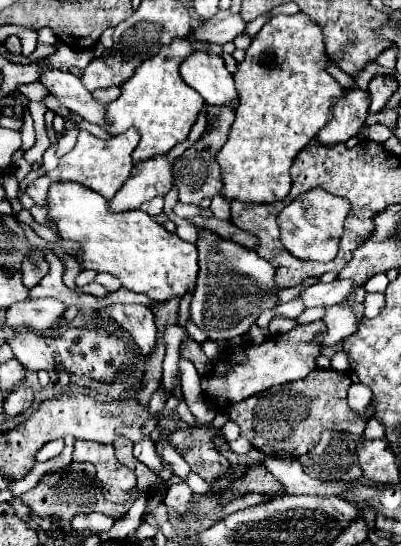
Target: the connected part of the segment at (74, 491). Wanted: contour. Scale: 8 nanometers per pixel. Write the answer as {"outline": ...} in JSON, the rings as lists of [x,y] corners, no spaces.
{"outline":[[[71,462],[65,470],[57,470],[57,472],[45,474],[33,490],[29,490],[29,492],[25,492],[21,496],[21,502],[25,506],[29,506],[33,514],[37,514],[37,516],[49,516],[49,518],[57,520],[59,524],[61,522],[71,522],[79,514],[91,514],[91,512],[101,512],[101,514],[107,514],[107,516],[111,516],[111,518],[117,520],[117,518],[123,518],[127,514],[127,510],[131,508],[131,502],[127,502],[123,506],[107,502],[103,498],[101,486],[95,480],[93,466],[89,466],[89,464],[77,464],[77,462]]]}

